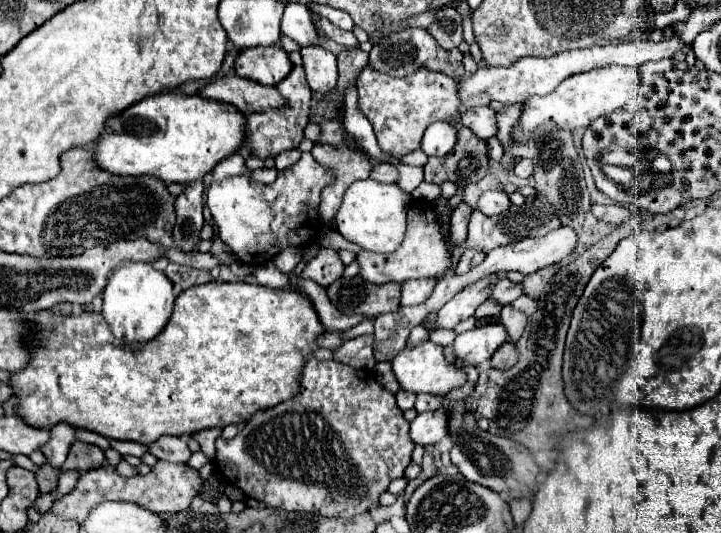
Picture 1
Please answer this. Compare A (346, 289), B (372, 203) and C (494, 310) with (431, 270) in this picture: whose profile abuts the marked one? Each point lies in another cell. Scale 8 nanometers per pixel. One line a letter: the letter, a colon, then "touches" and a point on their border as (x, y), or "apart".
A: touches (377, 284)
B: touches (400, 242)
C: apart

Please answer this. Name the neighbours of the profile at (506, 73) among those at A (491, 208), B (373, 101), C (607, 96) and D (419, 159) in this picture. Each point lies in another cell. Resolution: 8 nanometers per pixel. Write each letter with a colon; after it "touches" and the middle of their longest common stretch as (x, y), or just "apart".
A: apart
B: touches (461, 100)
C: touches (577, 73)
D: apart

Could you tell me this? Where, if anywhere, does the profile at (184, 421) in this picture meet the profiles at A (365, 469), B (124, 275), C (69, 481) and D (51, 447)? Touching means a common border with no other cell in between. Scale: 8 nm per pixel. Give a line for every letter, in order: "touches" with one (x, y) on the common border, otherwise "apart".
A: touches (285, 399)
B: touches (143, 341)
C: apart
D: touches (64, 423)

